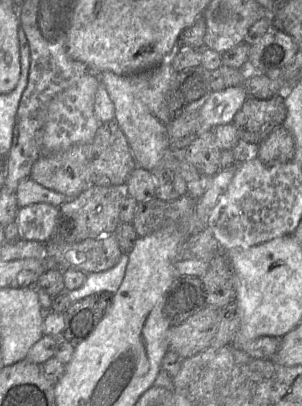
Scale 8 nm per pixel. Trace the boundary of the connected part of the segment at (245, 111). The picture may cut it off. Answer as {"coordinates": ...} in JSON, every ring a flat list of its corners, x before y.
{"coordinates":[[278,93,268,99,248,97,233,118,239,139,258,144,286,118,285,94]]}

